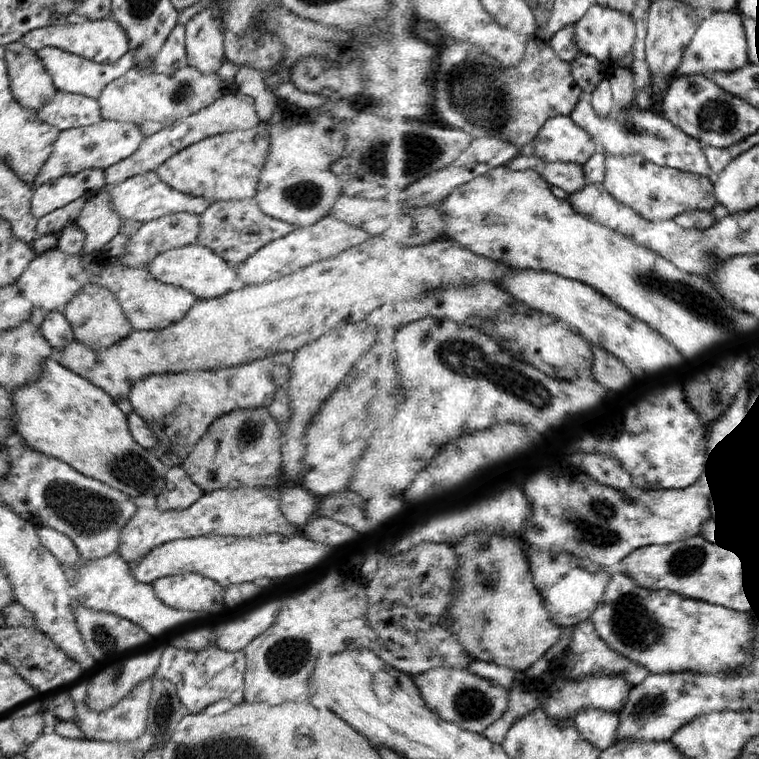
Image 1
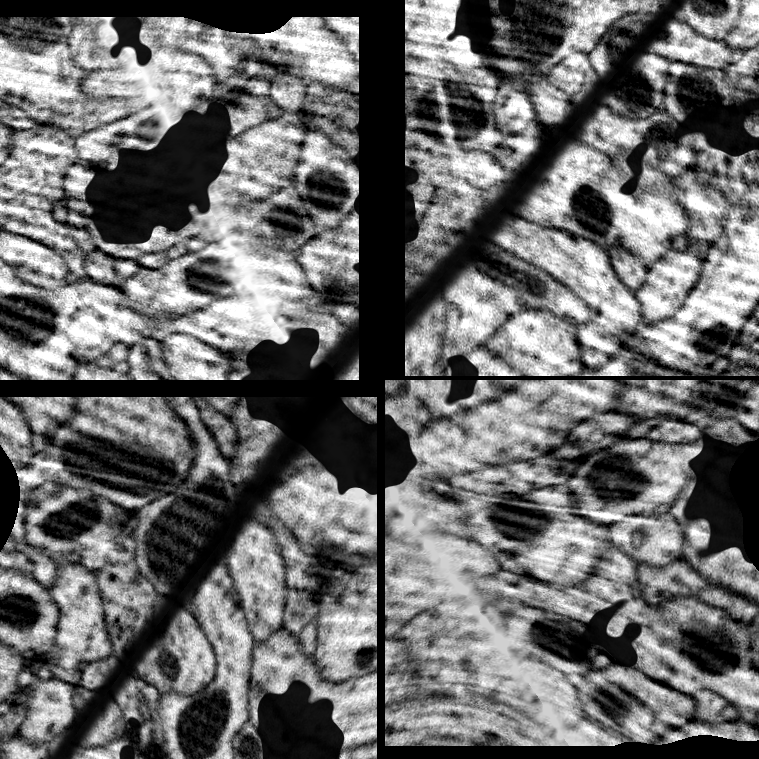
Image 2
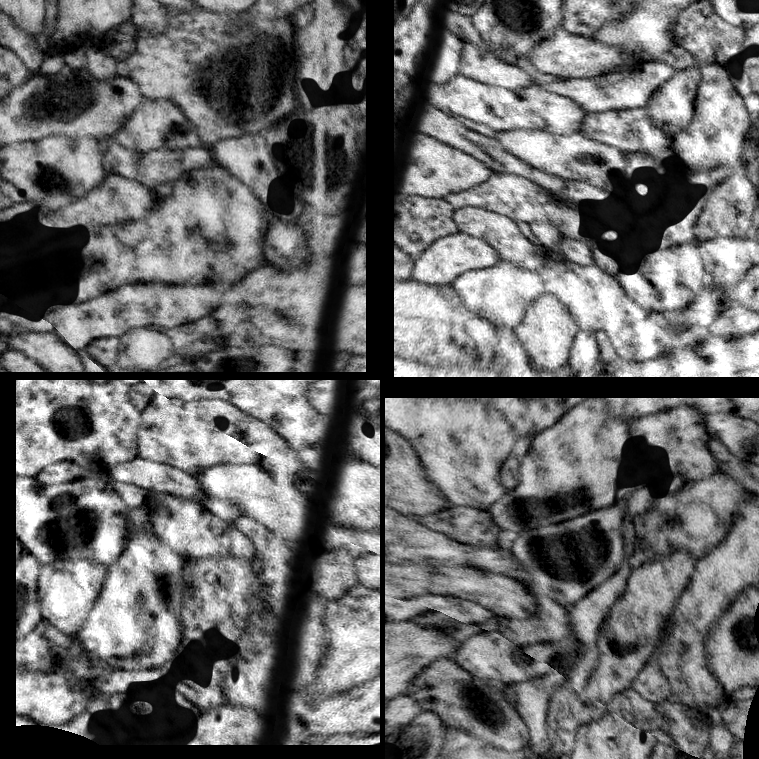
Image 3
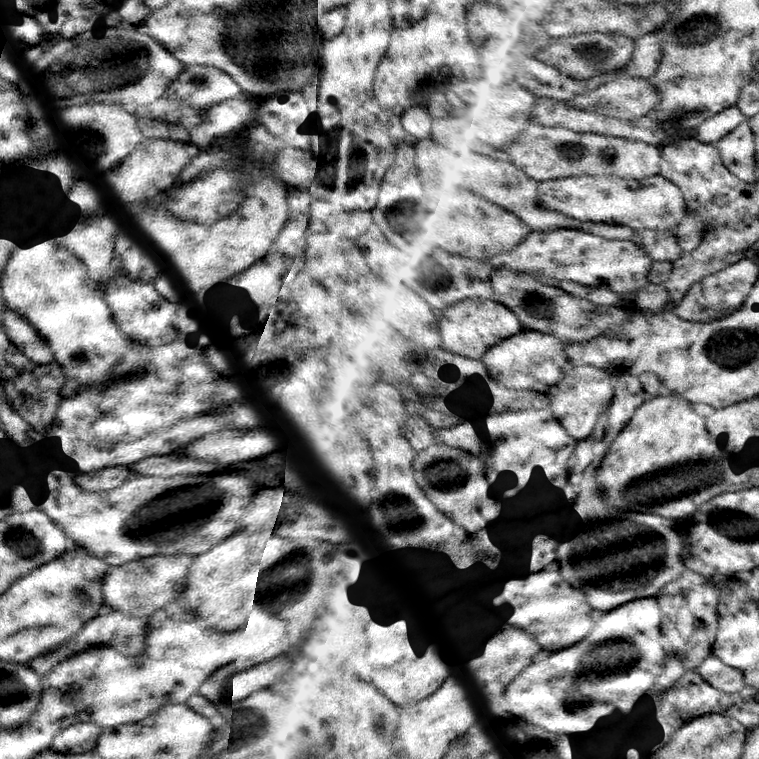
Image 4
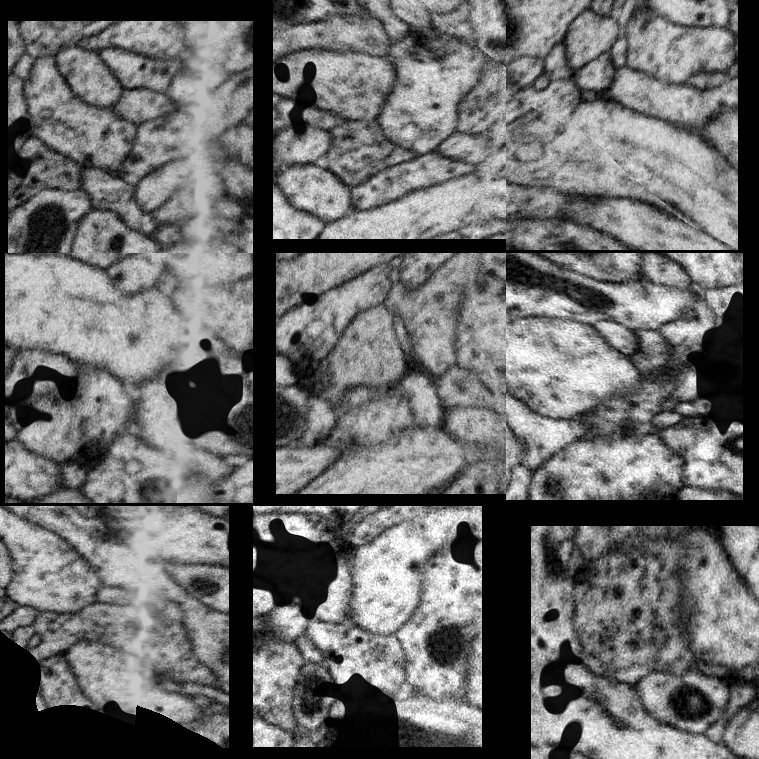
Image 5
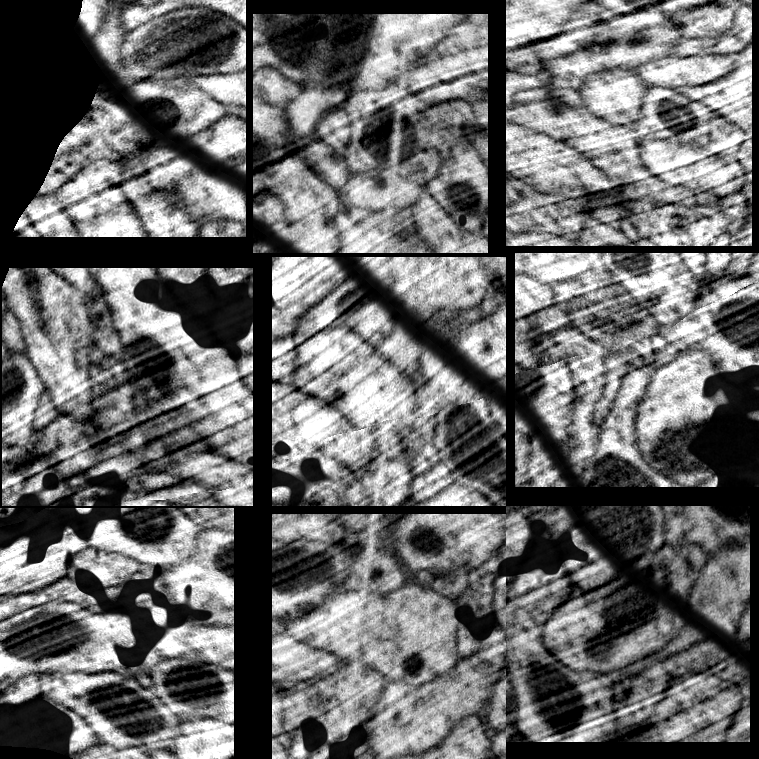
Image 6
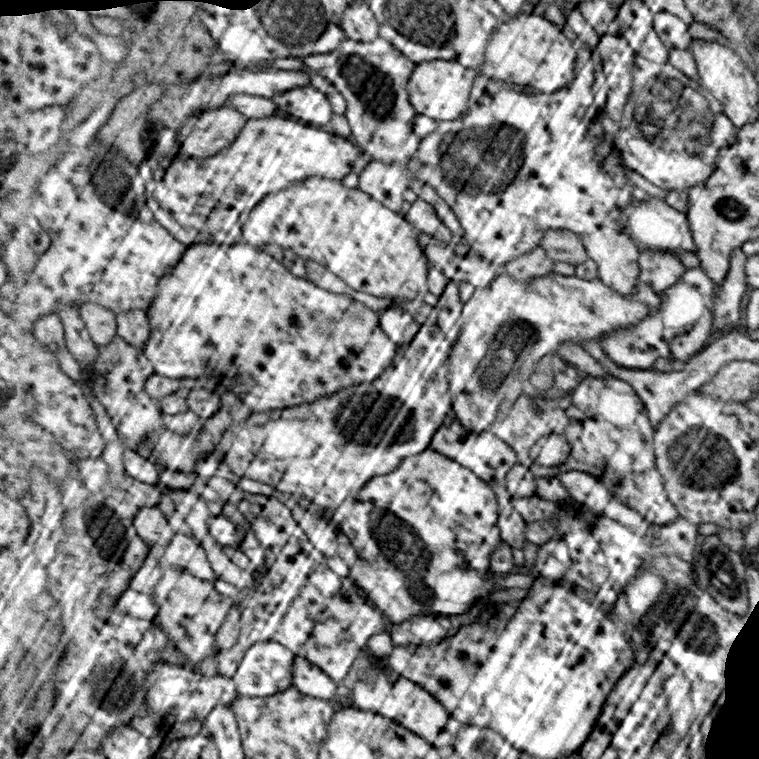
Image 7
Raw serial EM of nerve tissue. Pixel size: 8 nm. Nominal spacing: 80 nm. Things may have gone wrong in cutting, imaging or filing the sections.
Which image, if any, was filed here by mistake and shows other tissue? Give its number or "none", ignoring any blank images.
7

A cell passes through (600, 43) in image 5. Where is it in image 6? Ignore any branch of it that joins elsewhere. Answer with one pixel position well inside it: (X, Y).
(267, 84)

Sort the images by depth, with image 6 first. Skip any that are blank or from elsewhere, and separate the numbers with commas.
6, 2, 4, 3, 1, 5

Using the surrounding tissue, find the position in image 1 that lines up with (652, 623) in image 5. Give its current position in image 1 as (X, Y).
(443, 625)

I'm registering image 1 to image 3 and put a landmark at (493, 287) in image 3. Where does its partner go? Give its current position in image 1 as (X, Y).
(158, 300)

